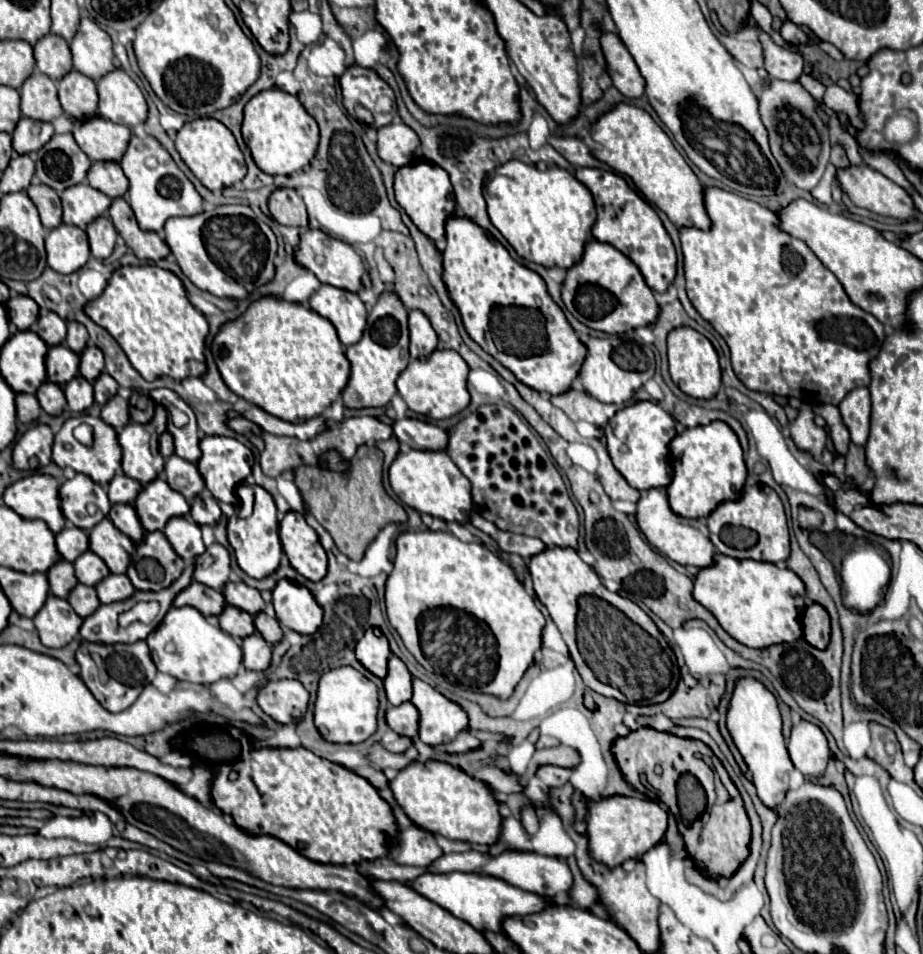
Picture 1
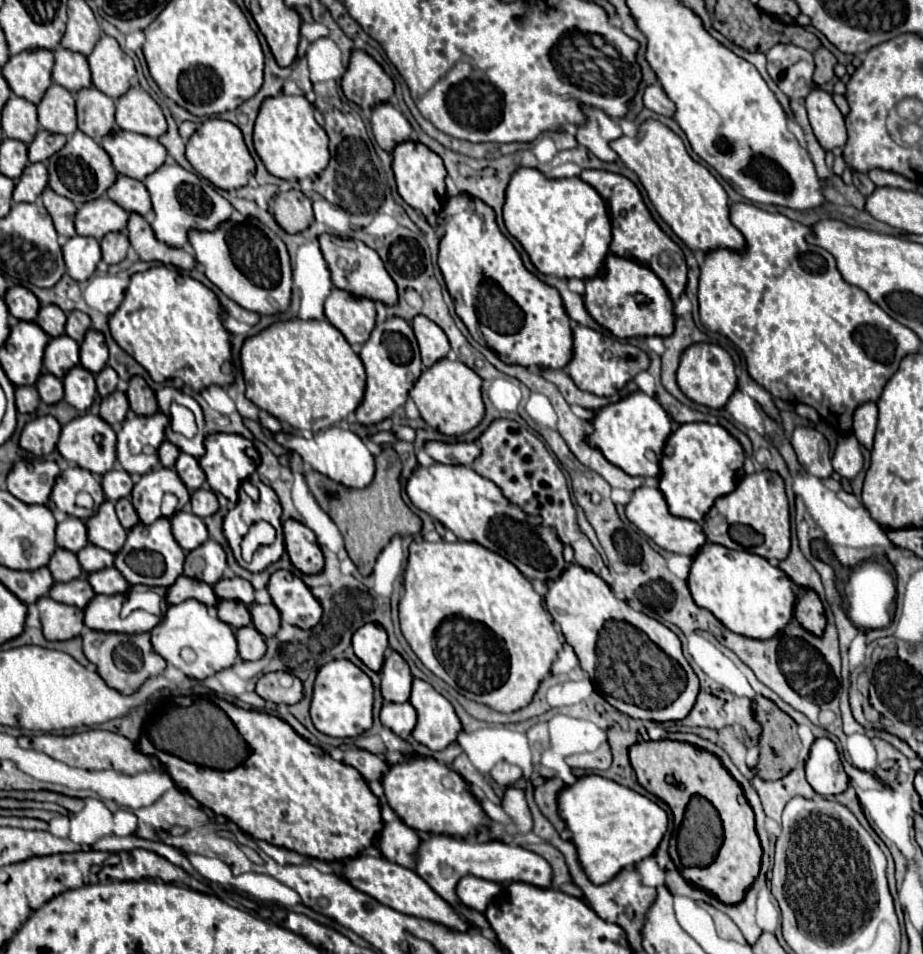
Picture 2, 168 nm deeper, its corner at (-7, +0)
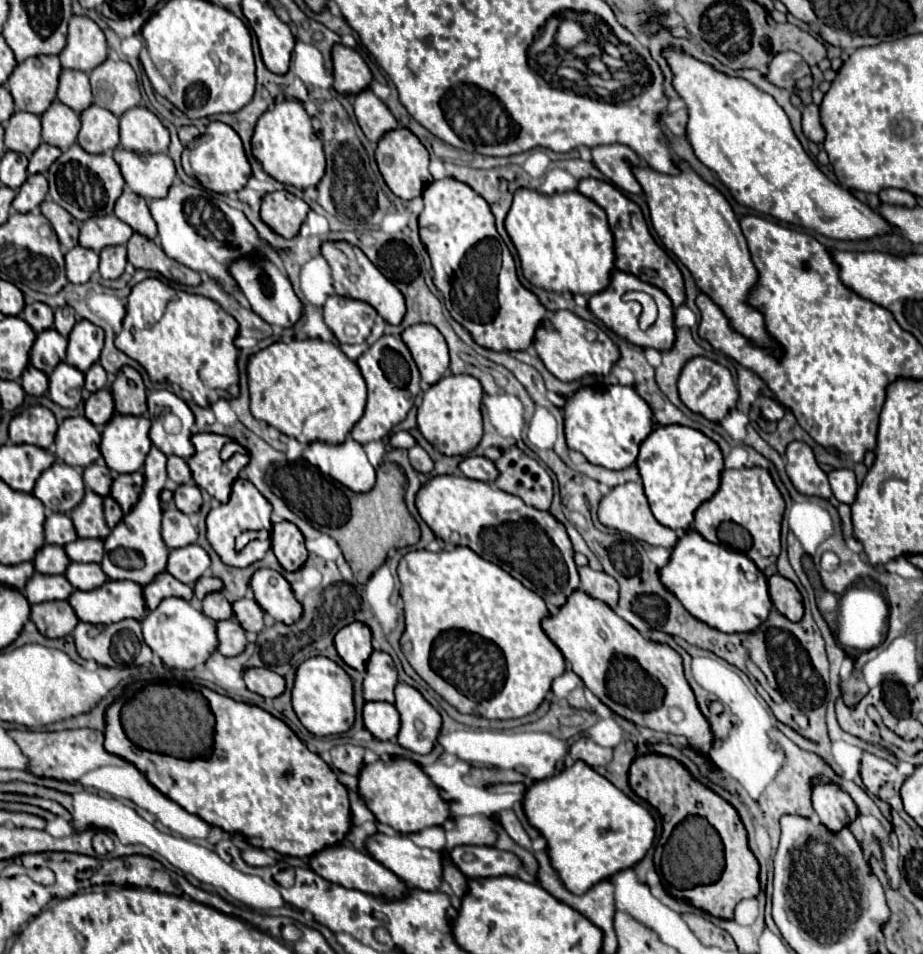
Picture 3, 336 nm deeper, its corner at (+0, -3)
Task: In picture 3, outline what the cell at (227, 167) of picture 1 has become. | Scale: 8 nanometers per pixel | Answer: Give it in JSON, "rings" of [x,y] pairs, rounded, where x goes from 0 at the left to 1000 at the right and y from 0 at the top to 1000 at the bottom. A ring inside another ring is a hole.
{"rings":[[[238,127],[225,129],[221,139],[202,152],[197,160],[197,175],[204,186],[212,188],[221,198],[228,198],[232,202],[260,200],[273,183],[258,139],[249,131]]]}

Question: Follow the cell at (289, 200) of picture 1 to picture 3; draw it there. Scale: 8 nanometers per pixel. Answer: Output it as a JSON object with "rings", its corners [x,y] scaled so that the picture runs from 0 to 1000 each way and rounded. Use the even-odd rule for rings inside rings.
{"rings":[[[297,200],[284,209],[284,232],[308,251],[316,251],[336,221],[334,213],[312,200]]]}

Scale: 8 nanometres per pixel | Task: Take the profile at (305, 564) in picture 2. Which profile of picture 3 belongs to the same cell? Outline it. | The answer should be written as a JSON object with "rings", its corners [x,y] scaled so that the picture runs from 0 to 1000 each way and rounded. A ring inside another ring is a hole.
{"rings":[[[314,546],[299,548],[295,552],[293,565],[295,565],[295,578],[299,580],[303,592],[310,599],[323,599],[332,590],[334,578],[329,573],[329,561],[321,550],[316,550]]]}

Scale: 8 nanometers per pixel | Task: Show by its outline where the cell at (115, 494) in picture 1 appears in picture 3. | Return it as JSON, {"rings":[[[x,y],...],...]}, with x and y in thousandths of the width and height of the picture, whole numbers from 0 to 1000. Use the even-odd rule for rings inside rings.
{"rings":[[[102,485],[98,490],[93,490],[91,494],[91,506],[95,513],[100,513],[102,517],[106,517],[108,521],[117,521],[119,513],[121,513],[121,496],[115,487],[111,485]]]}

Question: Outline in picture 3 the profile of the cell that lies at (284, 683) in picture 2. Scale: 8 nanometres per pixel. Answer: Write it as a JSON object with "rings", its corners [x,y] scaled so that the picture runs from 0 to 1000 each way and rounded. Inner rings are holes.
{"rings":[[[277,699],[264,703],[264,716],[273,726],[280,726],[288,733],[303,731],[310,722],[308,710],[290,703],[290,701],[277,701]]]}

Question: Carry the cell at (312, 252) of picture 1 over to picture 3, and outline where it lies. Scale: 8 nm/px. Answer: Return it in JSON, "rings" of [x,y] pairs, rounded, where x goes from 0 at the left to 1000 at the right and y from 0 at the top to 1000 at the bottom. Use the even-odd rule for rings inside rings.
{"rings":[[[358,253],[349,255],[349,269],[355,274],[355,278],[360,282],[362,305],[366,309],[373,309],[373,311],[379,311],[379,313],[388,313],[388,316],[394,316],[394,318],[403,320],[420,339],[431,341],[436,336],[438,328],[440,328],[440,320],[438,320],[436,307],[399,274],[399,269],[388,259],[384,263],[386,263],[386,269],[381,274],[373,263],[362,259],[362,255],[358,255]]]}

